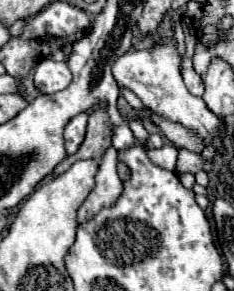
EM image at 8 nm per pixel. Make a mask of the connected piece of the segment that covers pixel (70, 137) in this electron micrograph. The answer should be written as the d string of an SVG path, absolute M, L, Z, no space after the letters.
M81 113L77 117L73 117L67 125L65 125L65 149L67 155L73 155L85 135L85 125L87 125L87 113Z

